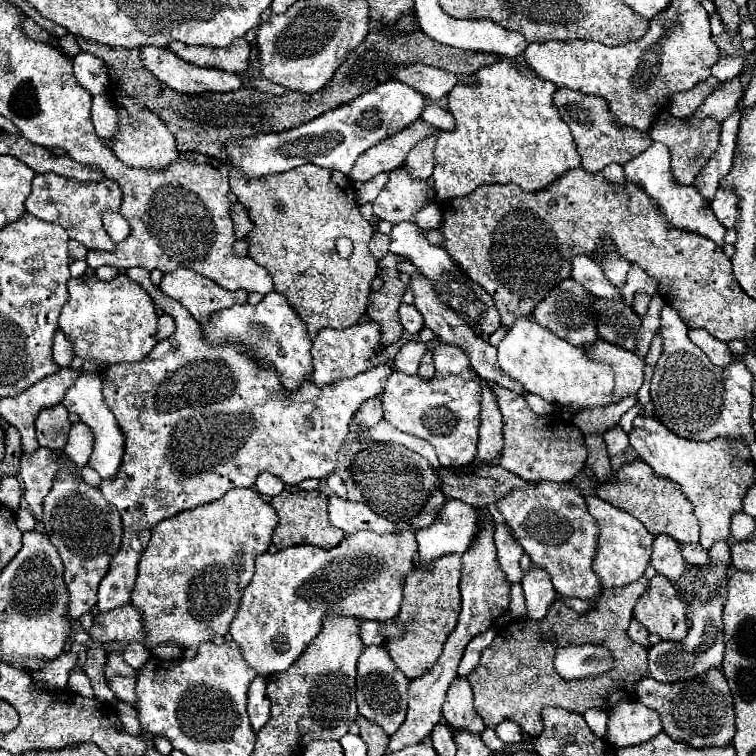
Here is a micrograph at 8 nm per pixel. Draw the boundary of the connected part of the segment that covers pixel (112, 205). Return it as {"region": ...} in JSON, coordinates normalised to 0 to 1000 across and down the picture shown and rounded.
{"region":[[[58,229],[42,237],[42,255],[34,263],[32,274],[40,284],[56,292],[82,298],[90,313],[106,319],[114,329],[151,332],[153,321],[138,306],[135,284],[140,279],[159,279],[159,269],[161,269],[161,253],[151,237],[135,237],[130,242],[103,242],[71,229]]]}

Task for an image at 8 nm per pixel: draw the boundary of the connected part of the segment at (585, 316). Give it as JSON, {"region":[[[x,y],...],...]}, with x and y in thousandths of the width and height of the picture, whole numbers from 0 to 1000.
{"region":[[[757,366],[741,372],[706,409],[704,419],[709,422],[709,427],[714,427],[717,433],[725,433],[728,438],[733,438],[733,443],[749,448],[751,454],[759,456],[783,456],[791,448],[791,438],[788,438],[787,419],[780,399],[780,389],[767,374],[762,374]]]}

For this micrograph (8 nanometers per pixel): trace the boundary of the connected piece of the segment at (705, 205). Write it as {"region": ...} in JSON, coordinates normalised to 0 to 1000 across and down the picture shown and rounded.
{"region":[[[862,189],[852,202],[847,202],[841,210],[831,213],[825,218],[825,229],[828,229],[831,239],[839,239],[854,250],[854,255],[868,266],[868,271],[878,279],[881,290],[892,300],[913,306],[913,308],[926,308],[926,311],[942,316],[950,327],[958,327],[960,300],[955,300],[950,295],[947,284],[939,276],[939,266],[934,261],[923,258],[921,247],[902,245],[892,237],[889,224],[886,224],[886,202],[884,202],[884,194],[878,189]]]}

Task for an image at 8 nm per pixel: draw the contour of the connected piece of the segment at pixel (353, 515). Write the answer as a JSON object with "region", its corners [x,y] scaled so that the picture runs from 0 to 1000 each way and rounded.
{"region":[[[447,655],[434,657],[434,687],[442,697],[455,702],[455,708],[468,708],[471,702],[495,702],[500,708],[526,705],[529,700],[545,700],[542,694],[524,694],[513,687],[505,687],[505,681],[495,679],[484,665],[471,665],[452,660]]]}

